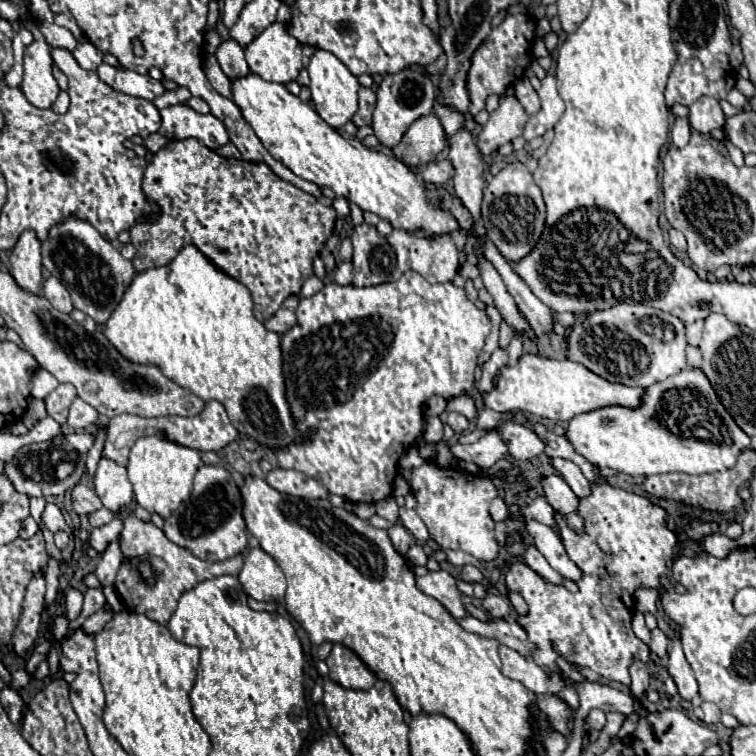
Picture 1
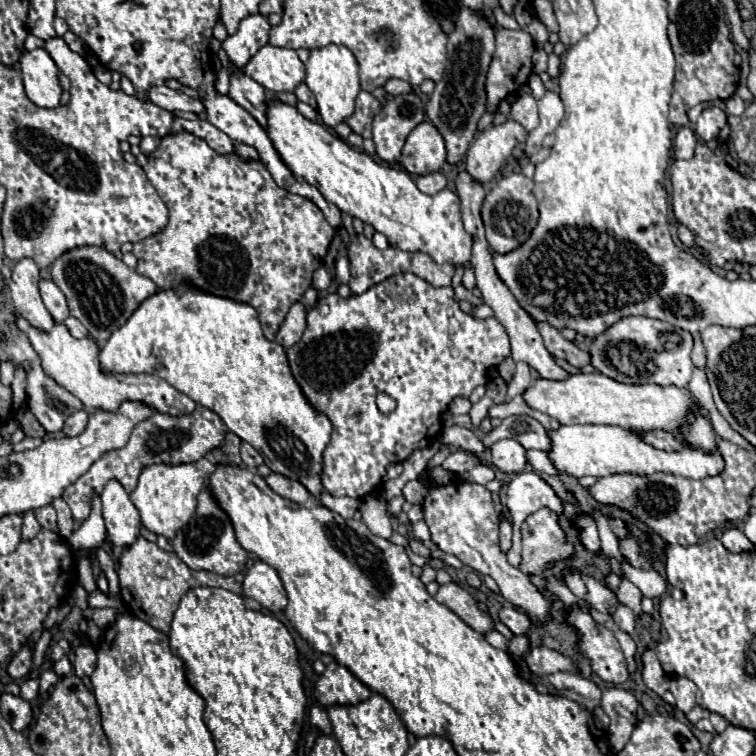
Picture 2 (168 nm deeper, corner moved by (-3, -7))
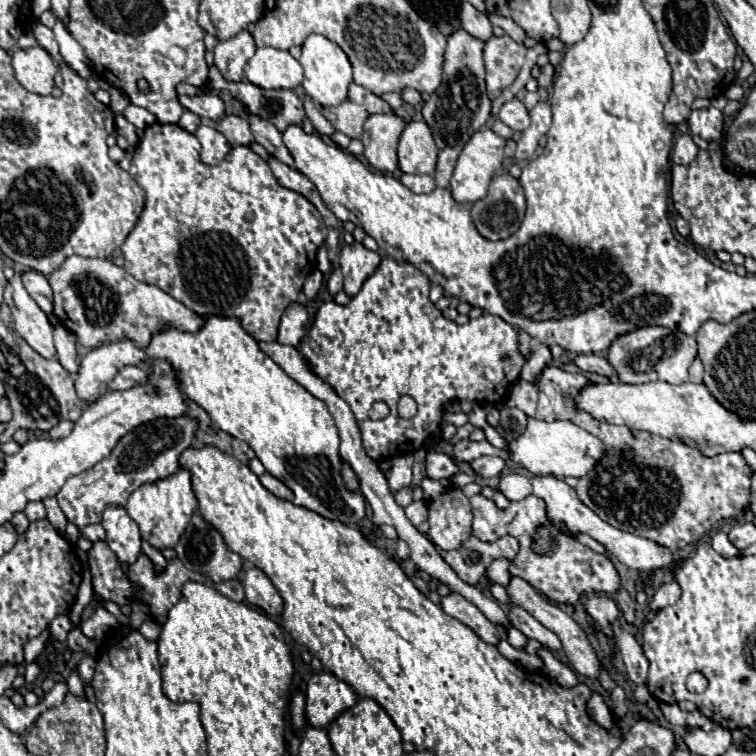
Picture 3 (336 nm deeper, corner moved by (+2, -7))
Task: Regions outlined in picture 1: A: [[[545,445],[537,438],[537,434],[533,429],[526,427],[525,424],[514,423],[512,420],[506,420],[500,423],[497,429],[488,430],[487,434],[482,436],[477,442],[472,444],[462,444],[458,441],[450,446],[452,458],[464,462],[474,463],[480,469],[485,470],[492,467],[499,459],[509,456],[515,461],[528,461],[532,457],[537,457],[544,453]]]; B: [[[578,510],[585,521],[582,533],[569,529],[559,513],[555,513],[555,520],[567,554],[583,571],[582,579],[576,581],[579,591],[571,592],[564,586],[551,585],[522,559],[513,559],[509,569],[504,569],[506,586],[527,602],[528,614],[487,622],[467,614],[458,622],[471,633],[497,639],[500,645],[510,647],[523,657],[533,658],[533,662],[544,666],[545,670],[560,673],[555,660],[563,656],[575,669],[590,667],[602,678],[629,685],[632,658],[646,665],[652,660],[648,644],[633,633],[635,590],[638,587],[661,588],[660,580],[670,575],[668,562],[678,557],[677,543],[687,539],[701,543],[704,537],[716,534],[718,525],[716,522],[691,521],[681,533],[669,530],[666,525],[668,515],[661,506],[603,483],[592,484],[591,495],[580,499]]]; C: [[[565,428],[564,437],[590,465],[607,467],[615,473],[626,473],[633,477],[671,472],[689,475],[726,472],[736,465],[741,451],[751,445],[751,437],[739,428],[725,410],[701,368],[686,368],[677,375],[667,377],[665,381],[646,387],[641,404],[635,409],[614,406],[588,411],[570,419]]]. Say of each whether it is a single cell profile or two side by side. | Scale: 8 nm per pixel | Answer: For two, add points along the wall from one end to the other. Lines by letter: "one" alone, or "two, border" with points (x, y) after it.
A: two, border (497, 428), (498, 434), (505, 444), (505, 452), (508, 455)
B: two, border (515, 616), (516, 622), (527, 633), (527, 637), (534, 644), (535, 648), (532, 657)
C: one

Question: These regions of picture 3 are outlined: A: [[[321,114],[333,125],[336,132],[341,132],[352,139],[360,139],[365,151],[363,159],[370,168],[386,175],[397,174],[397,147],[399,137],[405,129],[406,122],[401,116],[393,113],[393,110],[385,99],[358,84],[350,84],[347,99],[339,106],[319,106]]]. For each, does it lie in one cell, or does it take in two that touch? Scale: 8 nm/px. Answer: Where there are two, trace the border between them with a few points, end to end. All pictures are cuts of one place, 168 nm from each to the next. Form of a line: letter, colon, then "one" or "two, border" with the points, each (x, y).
A: two, border (392, 113), (373, 113), (364, 122), (360, 138)

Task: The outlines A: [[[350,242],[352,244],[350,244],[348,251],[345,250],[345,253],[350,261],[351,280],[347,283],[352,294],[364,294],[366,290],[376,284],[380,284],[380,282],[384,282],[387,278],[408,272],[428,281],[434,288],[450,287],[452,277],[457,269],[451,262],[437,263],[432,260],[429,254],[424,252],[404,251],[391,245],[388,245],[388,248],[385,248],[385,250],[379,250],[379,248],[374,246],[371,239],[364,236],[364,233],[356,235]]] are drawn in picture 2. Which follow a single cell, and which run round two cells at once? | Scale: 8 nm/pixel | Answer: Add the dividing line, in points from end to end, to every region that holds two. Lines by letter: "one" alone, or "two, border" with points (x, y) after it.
A: one

